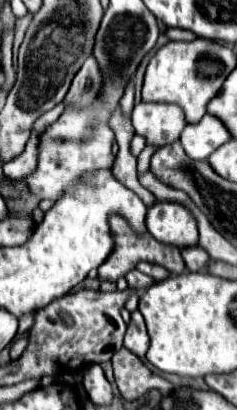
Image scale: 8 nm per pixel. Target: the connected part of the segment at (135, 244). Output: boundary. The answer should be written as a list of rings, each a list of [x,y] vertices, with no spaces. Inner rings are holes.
[[[113,215],[111,217],[111,229],[113,229],[113,237],[115,237],[115,249],[113,253],[109,255],[109,259],[99,267],[99,281],[117,281],[121,279],[127,271],[131,271],[139,261],[149,261],[149,263],[157,263],[157,265],[163,265],[165,269],[169,269],[173,275],[179,275],[185,271],[185,263],[183,263],[183,257],[181,257],[181,251],[171,247],[171,245],[163,245],[159,241],[155,241],[149,233],[145,233],[143,237],[135,237],[131,233],[131,229],[127,227],[127,223]]]

